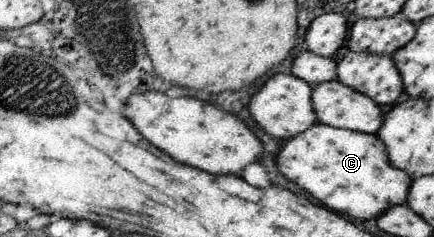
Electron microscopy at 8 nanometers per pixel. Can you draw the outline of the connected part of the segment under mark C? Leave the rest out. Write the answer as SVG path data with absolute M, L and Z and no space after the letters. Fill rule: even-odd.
M316 122L293 139L282 142L278 170L296 182L316 200L354 220L376 218L390 207L406 205L412 190L412 178L389 161L388 149L381 137Z

